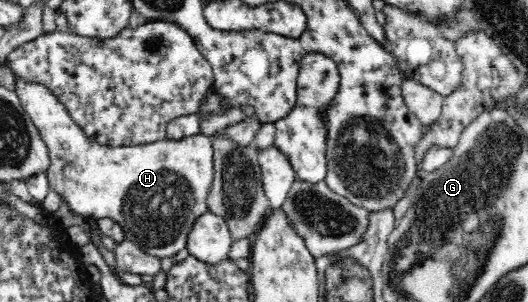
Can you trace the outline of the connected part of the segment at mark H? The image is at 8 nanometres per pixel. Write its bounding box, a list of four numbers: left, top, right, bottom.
[16,78,215,259]

